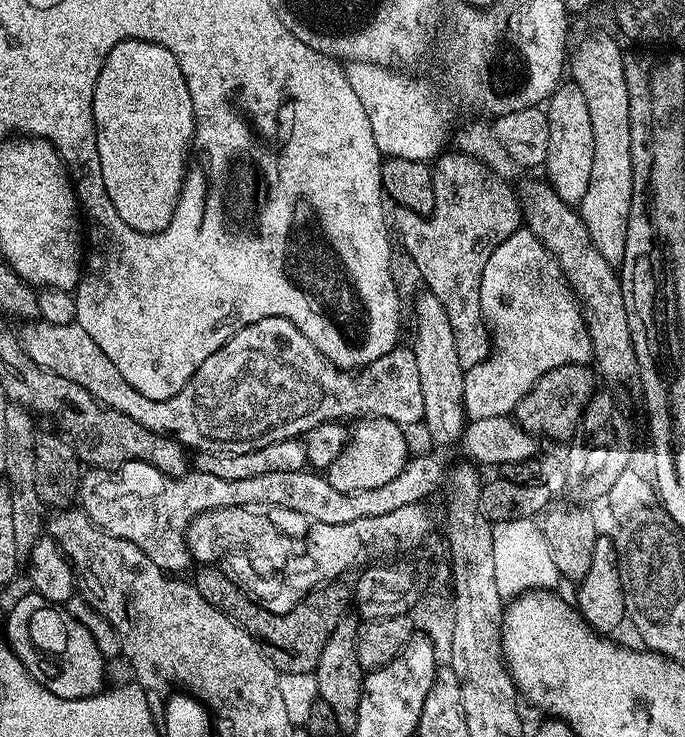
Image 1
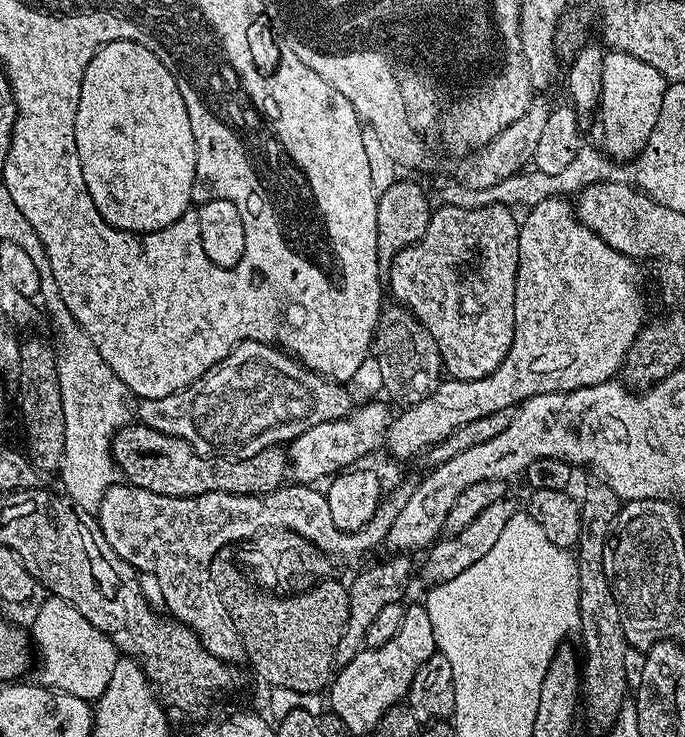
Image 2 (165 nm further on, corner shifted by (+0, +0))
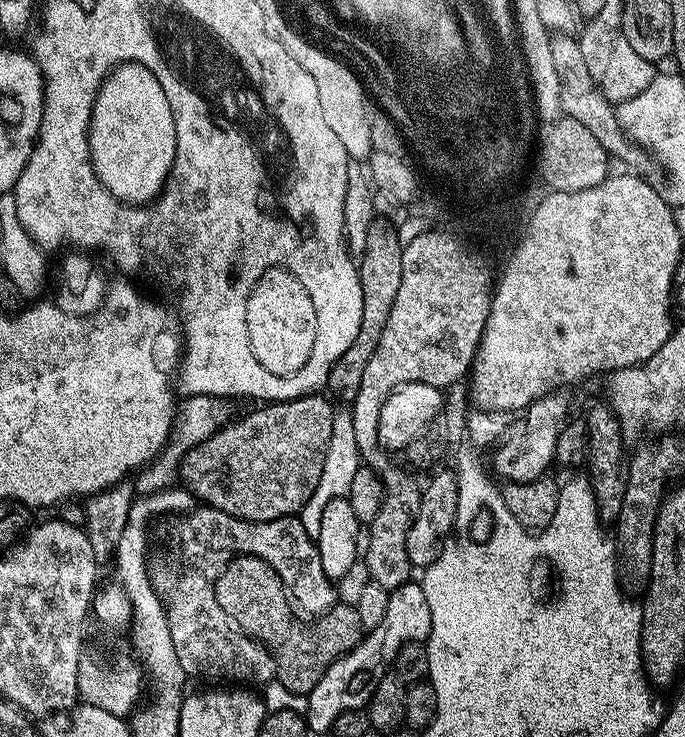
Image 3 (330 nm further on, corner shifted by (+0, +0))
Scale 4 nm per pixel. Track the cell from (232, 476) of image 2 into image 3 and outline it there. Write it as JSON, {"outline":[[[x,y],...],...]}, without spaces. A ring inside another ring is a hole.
{"outline":[[[313,394],[299,396],[297,400],[281,400],[256,406],[249,416],[237,424],[229,423],[221,427],[206,442],[191,448],[180,462],[179,483],[201,505],[222,510],[222,514],[230,514],[239,520],[257,524],[283,516],[296,516],[306,506],[310,494],[318,490],[318,478],[322,478],[322,462],[326,462],[326,446],[330,442],[334,415],[331,403],[333,401],[327,395]]]}

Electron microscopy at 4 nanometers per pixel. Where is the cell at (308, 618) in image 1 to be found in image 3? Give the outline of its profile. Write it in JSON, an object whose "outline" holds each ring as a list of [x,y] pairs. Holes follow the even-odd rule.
{"outline":[[[236,556],[231,560],[216,579],[216,597],[218,606],[226,610],[244,635],[260,641],[271,651],[276,662],[275,679],[294,695],[307,697],[328,667],[358,646],[366,635],[358,610],[351,603],[333,604],[324,615],[305,623],[308,624],[305,628],[300,624],[284,624],[283,616],[290,612],[284,583],[280,575],[257,556]]]}

